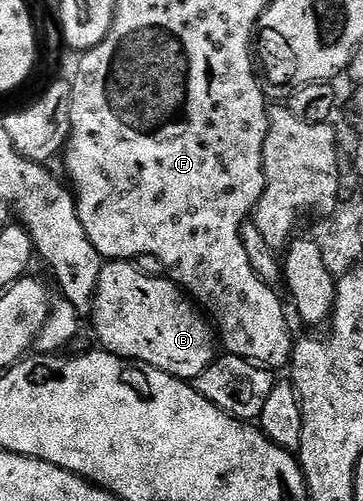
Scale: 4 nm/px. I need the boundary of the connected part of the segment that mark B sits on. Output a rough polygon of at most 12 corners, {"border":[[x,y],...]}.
{"border":[[104,262],[102,350],[178,379],[217,357],[208,316],[170,278]]}

